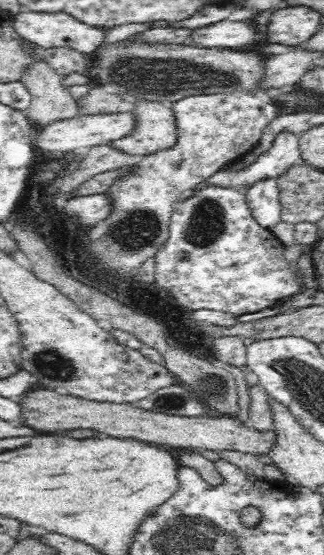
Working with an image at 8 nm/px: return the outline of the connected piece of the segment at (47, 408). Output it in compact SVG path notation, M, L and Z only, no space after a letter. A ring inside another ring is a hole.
M32 389L25 394L24 423L36 429L96 429L118 439L136 439L144 443L160 443L170 447L190 447L197 450L240 451L258 457L270 455L277 443L277 434L272 430L258 431L249 425L242 425L234 416L182 417L148 412L135 404L86 401L80 397L60 395L48 389Z

